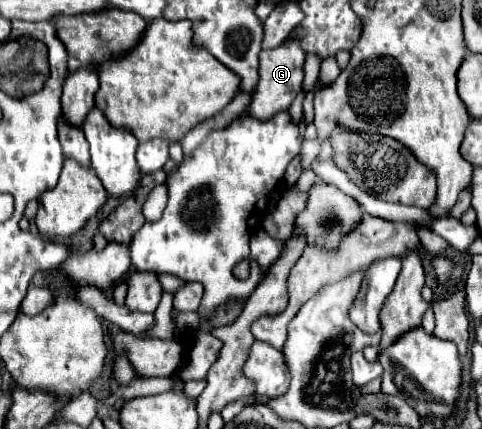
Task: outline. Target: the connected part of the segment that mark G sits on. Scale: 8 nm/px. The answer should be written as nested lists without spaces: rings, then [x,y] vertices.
[[[290,38],[284,44],[280,44],[278,48],[272,50],[262,50],[260,52],[260,82],[254,90],[254,100],[248,108],[248,112],[252,116],[258,116],[262,120],[288,110],[292,100],[296,98],[296,94],[300,94],[300,98],[306,96],[302,88],[302,80],[304,80],[304,60],[306,60],[306,52],[300,46],[298,38]]]

